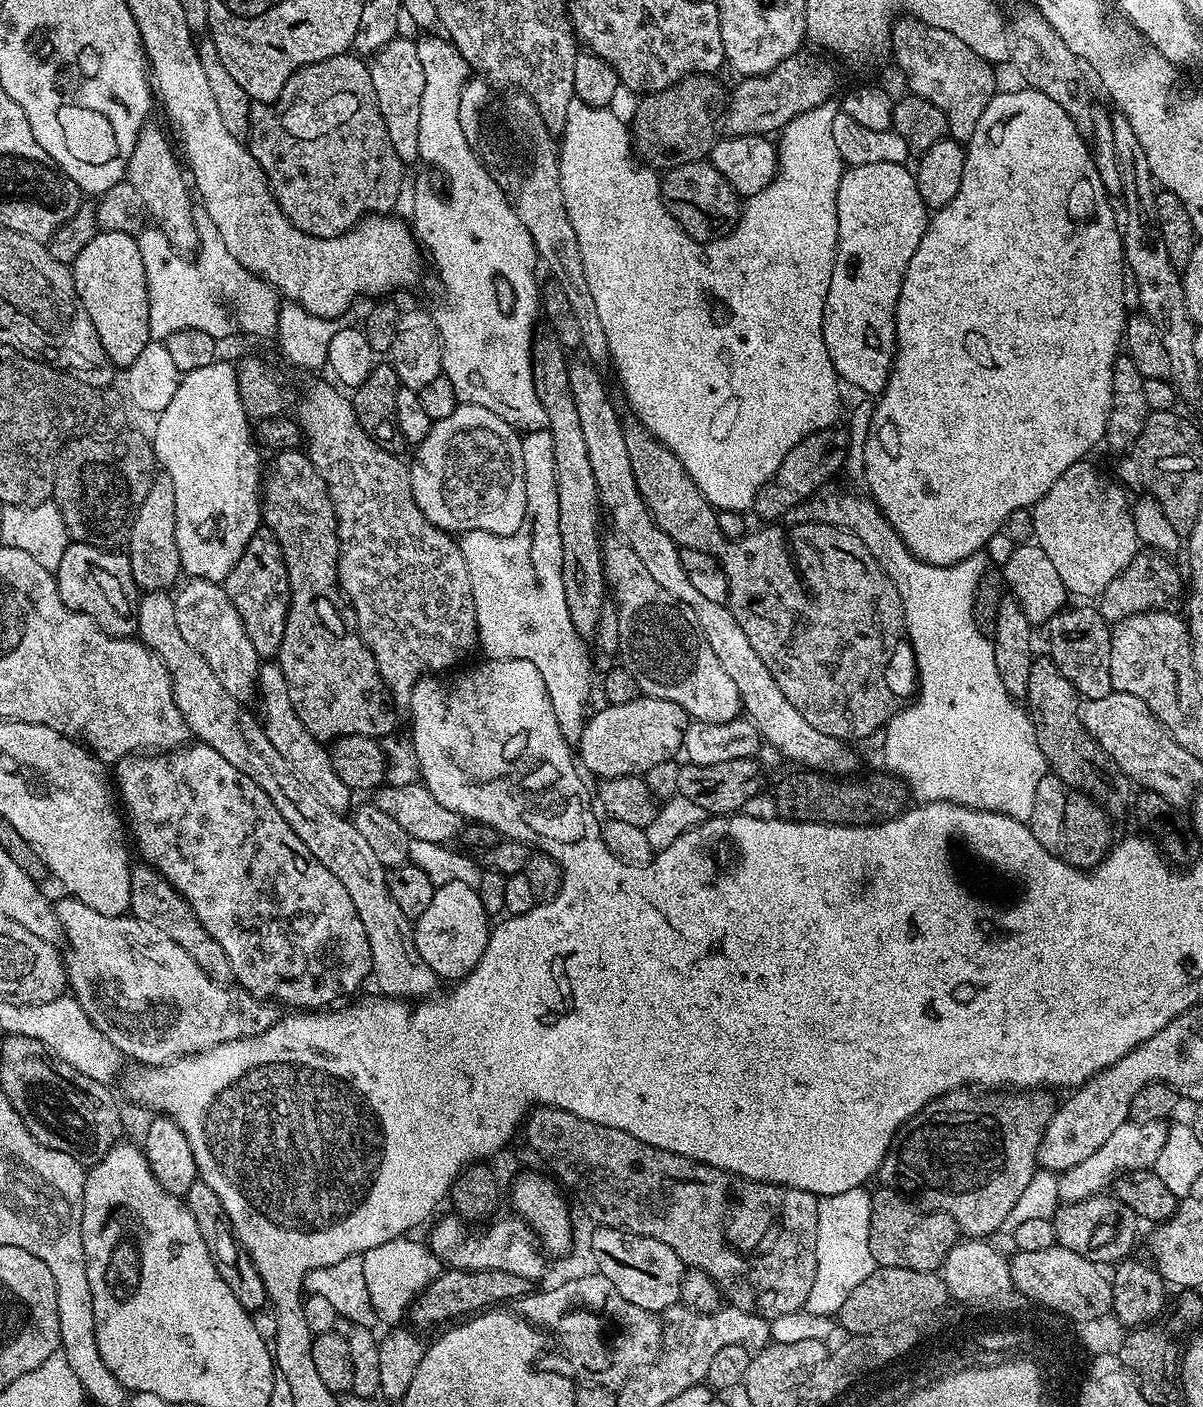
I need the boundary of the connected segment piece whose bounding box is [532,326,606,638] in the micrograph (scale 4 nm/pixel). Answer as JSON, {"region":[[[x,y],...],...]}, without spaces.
{"region":[[[544,326],[535,333],[532,342],[534,390],[546,410],[548,433],[554,438],[554,466],[558,478],[558,534],[562,538],[562,590],[566,590],[566,610],[570,610],[570,622],[574,622],[574,630],[582,637],[592,638],[596,635],[596,627],[606,603],[602,535],[600,536],[599,530],[596,529],[600,524],[600,516],[602,520],[602,505],[598,486],[594,482],[594,470],[590,470],[590,457],[586,451],[586,442],[578,419],[578,406],[574,406],[574,394],[570,394],[568,377],[570,364],[569,361],[564,361],[564,355],[566,349],[560,339],[552,333],[551,328]]]}

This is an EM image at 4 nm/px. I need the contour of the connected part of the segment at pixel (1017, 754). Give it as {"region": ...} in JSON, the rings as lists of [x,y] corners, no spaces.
{"region":[[[840,488],[828,491],[821,490],[807,501],[807,519],[854,534],[854,538],[858,538],[858,542],[862,542],[862,546],[874,554],[874,562],[882,566],[898,590],[904,611],[904,628],[908,631],[908,640],[916,659],[918,695],[907,708],[888,721],[882,732],[887,771],[903,780],[908,785],[909,793],[925,804],[950,802],[1006,814],[1015,820],[1027,822],[1034,810],[1034,793],[1038,790],[1038,782],[1042,782],[1049,771],[1048,759],[1042,754],[1042,746],[1038,746],[1031,716],[1021,705],[1020,708],[1016,705],[1019,703],[1008,693],[1006,686],[1002,686],[1002,678],[998,678],[998,666],[994,666],[992,641],[980,631],[972,613],[978,582],[990,568],[987,555],[978,551],[970,558],[950,566],[922,562],[910,554],[906,542],[898,538],[890,522],[867,495],[855,496]]]}

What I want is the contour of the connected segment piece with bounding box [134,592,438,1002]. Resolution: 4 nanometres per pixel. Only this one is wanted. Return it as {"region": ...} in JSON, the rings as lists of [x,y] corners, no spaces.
{"region":[[[145,592],[139,597],[140,605],[134,608],[134,628],[141,644],[152,651],[166,666],[172,679],[174,702],[178,702],[178,710],[188,723],[188,731],[201,744],[208,744],[230,766],[242,770],[246,778],[254,778],[262,790],[266,790],[266,798],[278,806],[278,814],[290,822],[294,834],[306,842],[306,850],[342,882],[346,894],[350,894],[350,902],[354,902],[354,910],[358,910],[358,918],[362,918],[362,930],[366,930],[366,938],[370,942],[370,958],[372,959],[371,979],[381,993],[393,998],[403,998],[408,1002],[416,1002],[428,998],[437,991],[437,974],[419,956],[415,945],[413,921],[398,907],[394,898],[390,898],[390,890],[386,886],[388,877],[385,866],[378,862],[377,855],[370,850],[369,843],[362,838],[353,821],[347,815],[330,810],[306,786],[294,770],[290,770],[290,762],[274,750],[270,738],[266,738],[264,725],[255,711],[247,712],[245,705],[234,697],[218,682],[214,670],[210,670],[210,662],[194,650],[182,638],[182,630],[178,630],[178,614],[175,599],[168,592]]]}

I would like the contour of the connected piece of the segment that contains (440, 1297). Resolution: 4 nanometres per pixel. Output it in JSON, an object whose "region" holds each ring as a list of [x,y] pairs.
{"region":[[[448,1268],[441,1271],[439,1280],[428,1289],[424,1295],[412,1303],[410,1309],[411,1327],[432,1328],[435,1324],[447,1325],[449,1322],[459,1321],[461,1318],[471,1317],[480,1311],[495,1307],[498,1302],[517,1300],[531,1291],[531,1283],[504,1270],[482,1270],[462,1272],[458,1268]]]}

